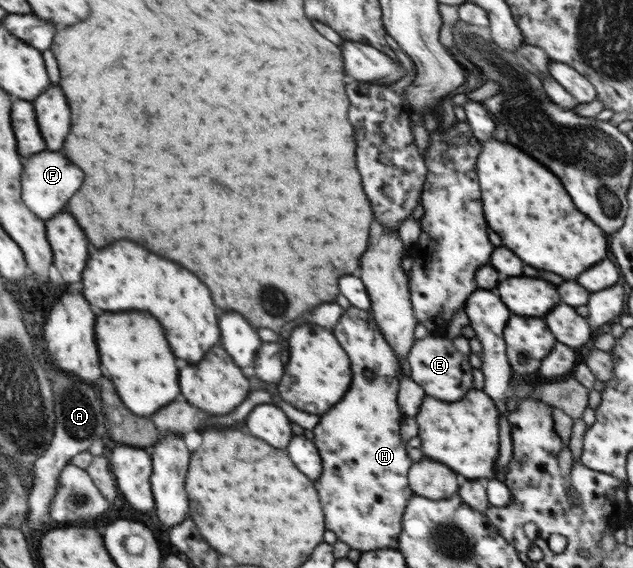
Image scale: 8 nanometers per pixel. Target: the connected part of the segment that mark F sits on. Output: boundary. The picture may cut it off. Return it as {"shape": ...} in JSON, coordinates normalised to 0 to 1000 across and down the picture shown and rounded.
{"shape":[[[87,266],[62,269],[62,276],[39,278],[38,285],[41,289],[41,301],[36,306],[38,352],[71,389],[103,371],[103,364],[112,357],[115,343],[131,329],[134,312],[137,312],[125,290],[115,290],[109,276],[103,276],[100,269],[87,269]]]}

